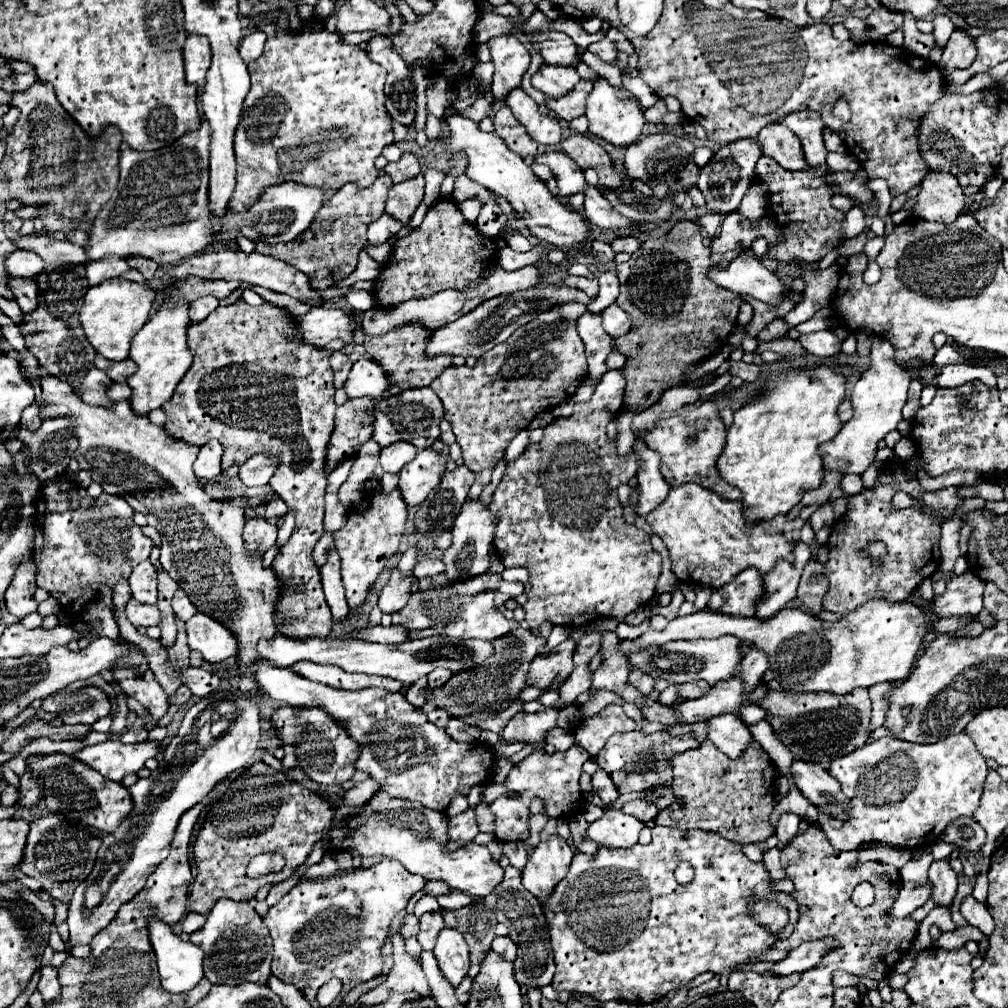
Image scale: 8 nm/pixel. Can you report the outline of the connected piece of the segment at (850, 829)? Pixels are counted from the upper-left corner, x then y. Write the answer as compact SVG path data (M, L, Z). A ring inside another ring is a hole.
M958 733L932 745L882 737L836 759L828 773L840 781L852 803L850 819L842 823L820 813L818 825L836 849L852 851L872 841L906 849L930 847L952 819L974 815L988 769L972 739Z

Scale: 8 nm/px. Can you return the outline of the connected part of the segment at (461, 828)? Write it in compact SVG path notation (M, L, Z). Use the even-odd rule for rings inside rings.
M468 807L462 815L456 815L450 819L448 849L458 849L464 843L470 843L478 833L480 833L480 829L476 823L476 809Z

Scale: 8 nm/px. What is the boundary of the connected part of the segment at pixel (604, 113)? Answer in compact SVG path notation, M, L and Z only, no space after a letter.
M604 77L594 81L594 89L590 91L588 101L586 101L586 117L590 121L590 127L588 127L590 133L594 133L618 147L636 143L638 137L642 135L642 127L644 127L644 115L642 115L640 101L624 87L610 85Z

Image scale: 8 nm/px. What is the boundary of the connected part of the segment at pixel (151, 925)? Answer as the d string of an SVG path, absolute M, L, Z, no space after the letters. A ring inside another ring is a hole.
M150 907L150 917L148 917L148 937L152 943L152 949L156 953L158 959L158 971L160 971L160 979L162 979L162 987L170 993L184 993L190 991L202 977L202 957L204 951L200 947L196 947L190 941L182 941L168 923L160 921L156 915L156 907Z

